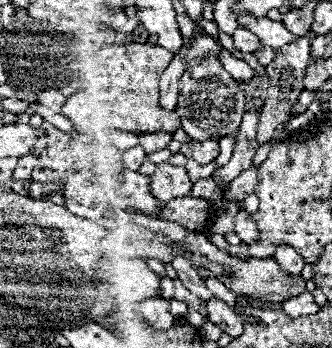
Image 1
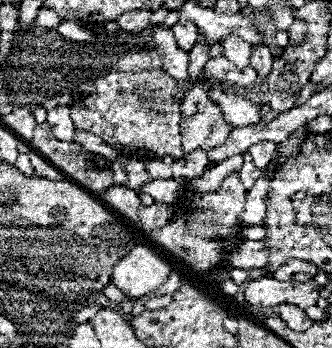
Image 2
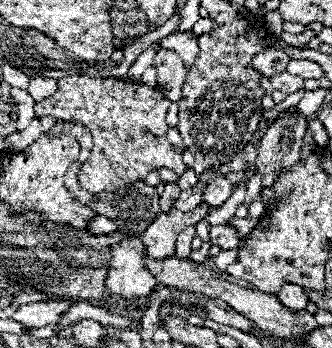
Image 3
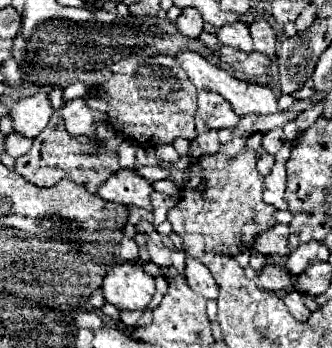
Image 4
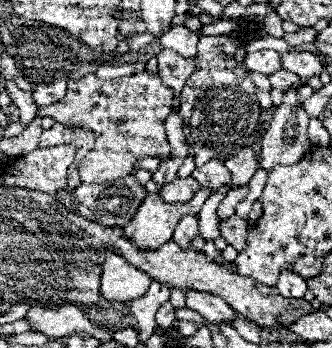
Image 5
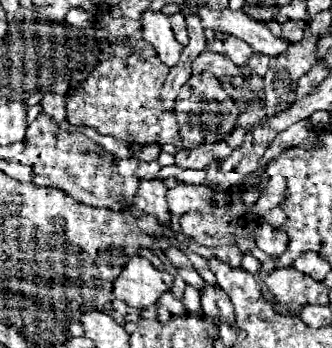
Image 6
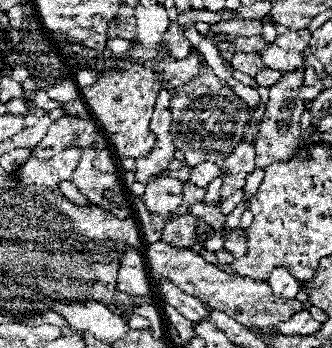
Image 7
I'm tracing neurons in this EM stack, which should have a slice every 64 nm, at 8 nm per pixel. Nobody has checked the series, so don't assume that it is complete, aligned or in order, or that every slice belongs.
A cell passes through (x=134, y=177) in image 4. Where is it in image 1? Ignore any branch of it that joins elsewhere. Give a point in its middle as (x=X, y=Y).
(x=135, y=196)

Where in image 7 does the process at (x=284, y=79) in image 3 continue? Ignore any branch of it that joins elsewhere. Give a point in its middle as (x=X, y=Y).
(x=268, y=78)

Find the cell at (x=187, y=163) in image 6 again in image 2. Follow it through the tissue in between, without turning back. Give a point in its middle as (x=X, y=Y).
(x=193, y=166)

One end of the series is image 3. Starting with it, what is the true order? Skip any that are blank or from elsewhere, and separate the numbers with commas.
3, 5, 7, 1, 6, 2, 4

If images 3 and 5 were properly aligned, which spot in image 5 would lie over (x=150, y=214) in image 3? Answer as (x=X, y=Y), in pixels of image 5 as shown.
(x=136, y=208)

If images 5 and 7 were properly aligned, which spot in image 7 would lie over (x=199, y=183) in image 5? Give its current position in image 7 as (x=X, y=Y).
(x=188, y=188)

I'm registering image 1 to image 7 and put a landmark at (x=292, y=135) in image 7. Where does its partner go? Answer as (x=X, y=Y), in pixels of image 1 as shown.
(x=292, y=119)

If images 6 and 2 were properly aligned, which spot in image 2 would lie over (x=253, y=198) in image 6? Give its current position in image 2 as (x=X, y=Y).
(x=226, y=215)

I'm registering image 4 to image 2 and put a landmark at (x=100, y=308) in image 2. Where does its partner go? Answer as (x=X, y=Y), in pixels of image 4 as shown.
(x=91, y=318)

